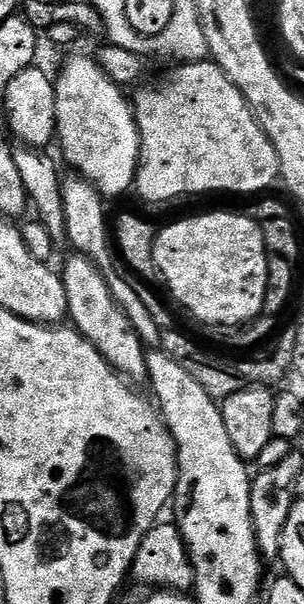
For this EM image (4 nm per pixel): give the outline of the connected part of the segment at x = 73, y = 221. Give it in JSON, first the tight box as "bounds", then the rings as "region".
{"bounds":[63,176,161,348],"region":[[[74,176],[75,178],[64,177],[63,184],[63,207],[65,208],[65,228],[67,229],[67,241],[74,247],[78,253],[94,262],[98,270],[106,272],[107,283],[113,292],[113,296],[117,300],[117,304],[125,312],[125,316],[129,316],[129,320],[133,324],[133,328],[137,328],[137,336],[141,336],[144,347],[155,348],[161,342],[161,326],[155,323],[155,318],[151,315],[149,307],[143,303],[143,298],[118,274],[117,271],[111,270],[115,266],[115,262],[111,259],[111,250],[113,254],[113,238],[109,233],[109,218],[107,222],[107,210],[105,199],[99,193],[98,188],[93,183],[88,182],[82,176]]]}

